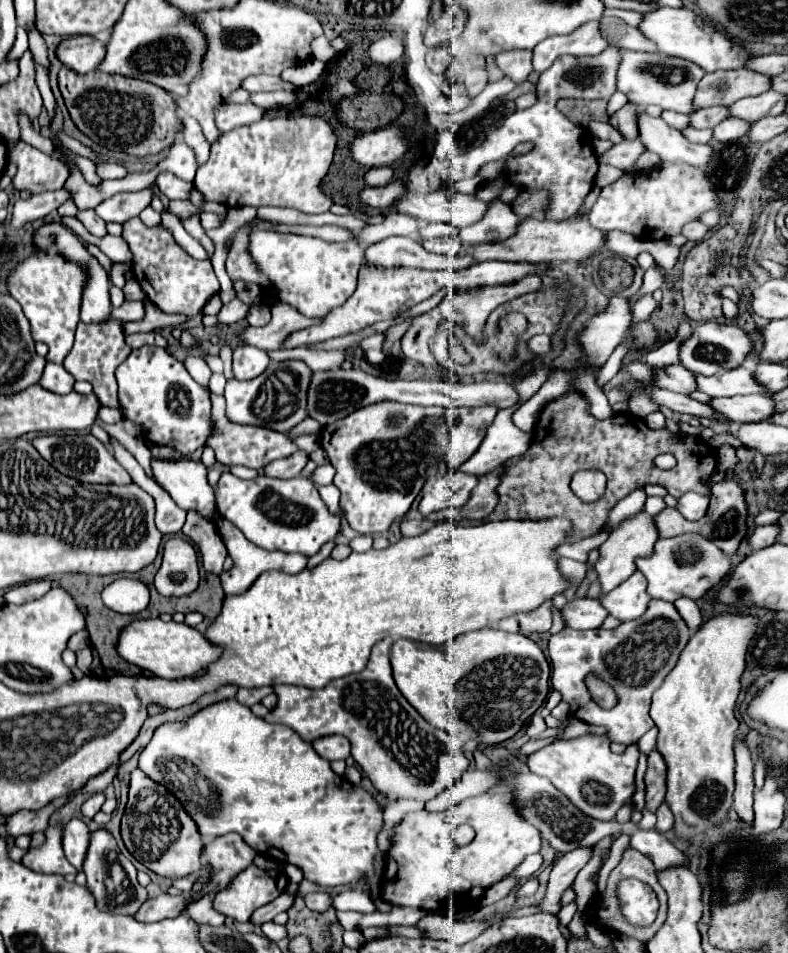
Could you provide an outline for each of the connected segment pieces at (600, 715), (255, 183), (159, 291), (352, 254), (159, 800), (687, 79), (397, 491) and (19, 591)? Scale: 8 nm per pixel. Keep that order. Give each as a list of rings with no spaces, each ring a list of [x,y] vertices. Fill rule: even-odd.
[[[652,599],[648,611],[642,617],[634,621],[626,621],[610,631],[562,629],[560,633],[552,635],[548,641],[552,687],[562,695],[562,701],[570,705],[572,717],[588,725],[604,725],[608,729],[610,741],[632,745],[646,731],[654,727],[654,721],[650,719],[652,693],[662,685],[666,675],[674,669],[688,639],[690,639],[690,629],[686,627],[684,619],[678,615],[676,607],[660,599]],[[590,671],[606,679],[616,689],[622,707],[614,707],[606,711],[590,699],[590,693],[584,685],[584,677]]]
[[[264,117],[262,121],[236,127],[228,133],[222,133],[220,139],[212,145],[210,157],[200,165],[195,175],[194,187],[202,193],[204,201],[216,201],[226,207],[292,207],[302,213],[324,213],[330,209],[332,201],[320,191],[320,181],[324,179],[336,147],[336,135],[324,119],[316,117]]]
[[[138,217],[126,221],[122,237],[134,253],[134,277],[140,283],[146,297],[164,313],[194,317],[202,311],[206,301],[220,291],[220,283],[212,271],[210,261],[196,261],[184,249],[176,245],[172,235],[164,227],[148,229]],[[188,291],[188,295],[186,295]]]
[[[252,231],[248,253],[258,273],[268,279],[268,287],[262,289],[262,299],[288,303],[308,319],[324,319],[356,291],[358,269],[364,261],[364,247],[356,241],[328,243],[316,237],[274,231]]]
[[[134,769],[130,775],[130,791],[128,803],[120,825],[122,841],[126,849],[150,871],[178,879],[186,875],[196,875],[202,869],[200,851],[202,851],[202,837],[196,831],[192,819],[182,811],[180,801],[166,787],[160,787],[148,779],[140,769]]]
[[[622,51],[620,67],[618,67],[618,83],[616,89],[628,97],[630,103],[638,107],[658,105],[664,110],[661,117],[671,127],[683,130],[688,126],[688,113],[692,113],[692,97],[698,81],[704,77],[704,69],[696,67],[696,63],[670,57],[664,53],[642,53],[642,51]]]
[[[378,401],[354,411],[352,415],[328,427],[322,427],[320,445],[328,453],[328,459],[336,469],[334,485],[340,489],[342,495],[340,507],[344,511],[348,525],[362,535],[388,531],[392,521],[402,517],[410,509],[412,501],[416,499],[422,485],[426,483],[430,469],[440,469],[442,465],[446,469],[460,467],[464,461],[468,461],[474,455],[474,451],[484,439],[486,427],[494,421],[496,413],[498,407],[494,405],[446,409],[446,407],[404,405],[398,401]]]
[[[42,579],[42,581],[32,581],[32,583],[26,583],[26,585],[18,585],[18,587],[12,587],[4,593],[4,599],[8,603],[14,603],[14,605],[24,605],[28,601],[34,601],[34,599],[40,599],[42,595],[46,595],[48,591],[52,589],[52,583],[48,579]]]

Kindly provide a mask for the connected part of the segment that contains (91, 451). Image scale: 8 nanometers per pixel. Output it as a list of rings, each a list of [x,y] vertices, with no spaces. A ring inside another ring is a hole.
[[[72,433],[72,435],[42,435],[32,439],[34,449],[60,473],[74,477],[82,483],[130,483],[130,475],[126,469],[114,459],[114,455],[106,449],[104,443],[100,443],[94,435],[90,433]]]

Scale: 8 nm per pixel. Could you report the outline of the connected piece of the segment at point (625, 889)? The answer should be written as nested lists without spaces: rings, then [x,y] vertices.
[[[622,879],[618,883],[618,901],[622,917],[636,927],[650,927],[658,913],[658,899],[652,887],[640,879]]]

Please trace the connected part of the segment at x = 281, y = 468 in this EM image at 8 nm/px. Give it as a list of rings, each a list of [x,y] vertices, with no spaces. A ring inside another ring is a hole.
[[[298,451],[296,455],[288,457],[288,459],[276,459],[276,461],[268,463],[264,467],[264,475],[266,477],[276,477],[276,479],[292,479],[292,477],[300,475],[306,461],[308,461],[308,453]]]

